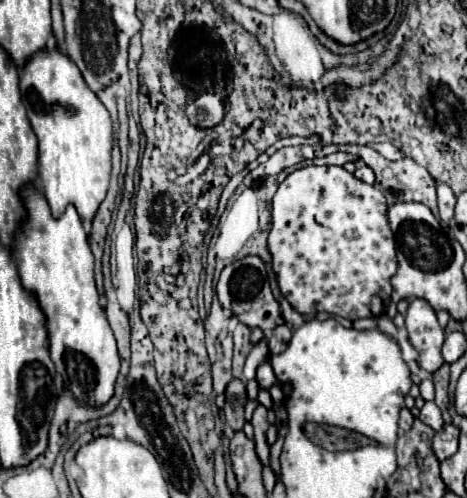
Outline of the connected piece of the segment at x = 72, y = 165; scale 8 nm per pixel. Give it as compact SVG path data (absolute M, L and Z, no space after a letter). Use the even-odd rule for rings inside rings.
M43 48L35 52L21 68L19 84L21 84L21 98L27 108L27 118L33 126L33 132L39 138L39 180L41 180L39 186L43 194L47 196L53 216L61 216L67 204L75 204L81 220L91 220L109 188L113 128L111 128L111 116L107 108L87 88L77 64L67 54L63 54L59 48L55 50Z

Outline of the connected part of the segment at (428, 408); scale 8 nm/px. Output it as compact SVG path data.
M425 402L425 406L421 408L421 414L419 414L419 420L425 422L427 426L431 426L437 432L439 432L439 428L443 428L441 410L435 406L435 402Z

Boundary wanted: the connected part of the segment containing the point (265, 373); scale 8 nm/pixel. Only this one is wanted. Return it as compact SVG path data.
M263 362L259 368L257 368L257 376L255 376L259 388L263 390L269 390L277 380L275 380L275 374L273 374L273 368L269 362Z

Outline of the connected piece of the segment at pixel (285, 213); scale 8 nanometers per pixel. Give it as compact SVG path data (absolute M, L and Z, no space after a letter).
M305 166L293 174L287 176L285 182L279 184L277 194L273 196L273 228L269 232L269 250L273 254L273 270L277 272L277 282L281 288L281 294L291 302L291 306L301 314L317 314L317 312L329 312L335 316L343 316L349 320L365 318L365 316L379 316L385 312L389 300L391 300L391 284L389 278L397 272L397 258L395 258L395 238L387 224L387 204L383 200L383 194L361 180L357 180L353 174L349 174L345 168L339 166Z

